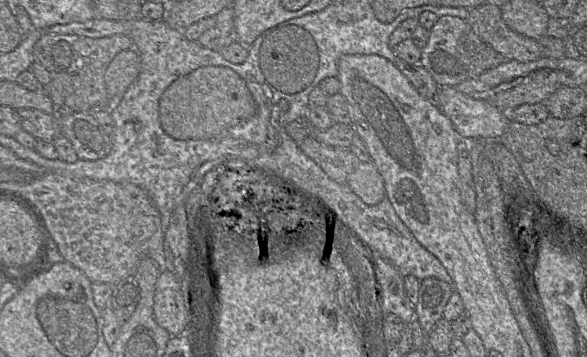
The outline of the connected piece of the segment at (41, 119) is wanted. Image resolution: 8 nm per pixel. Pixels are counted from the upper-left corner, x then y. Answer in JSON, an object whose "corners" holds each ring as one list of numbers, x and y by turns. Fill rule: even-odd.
{"corners":[[33,108,17,109,22,129,35,138,53,142,60,134,60,119,57,114,48,114]]}

